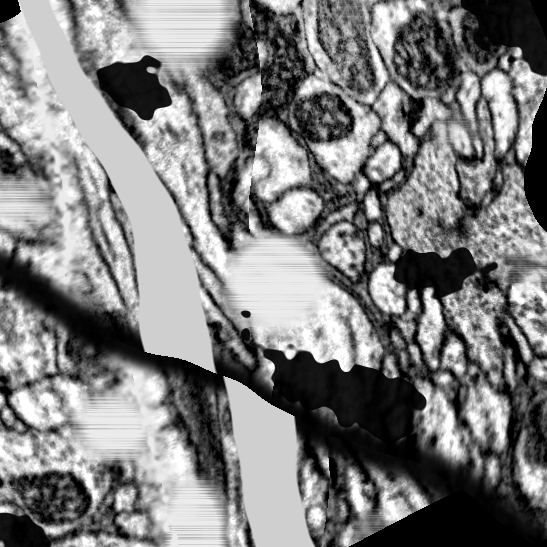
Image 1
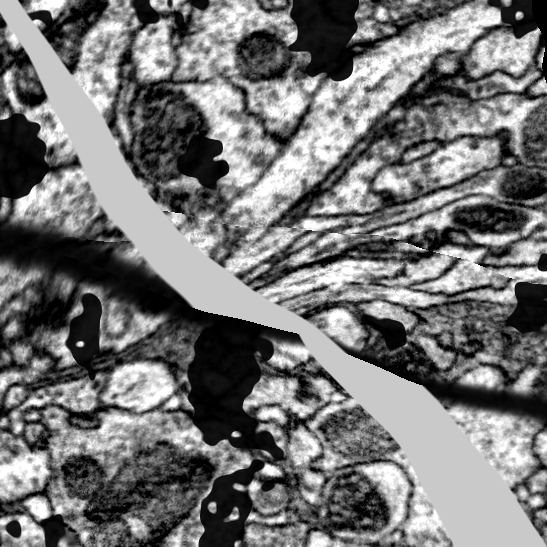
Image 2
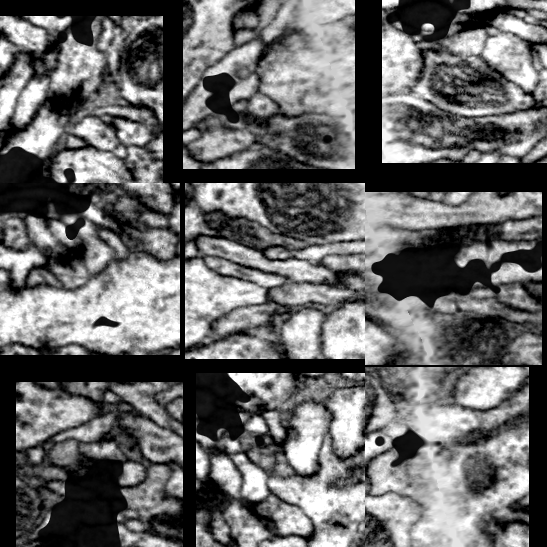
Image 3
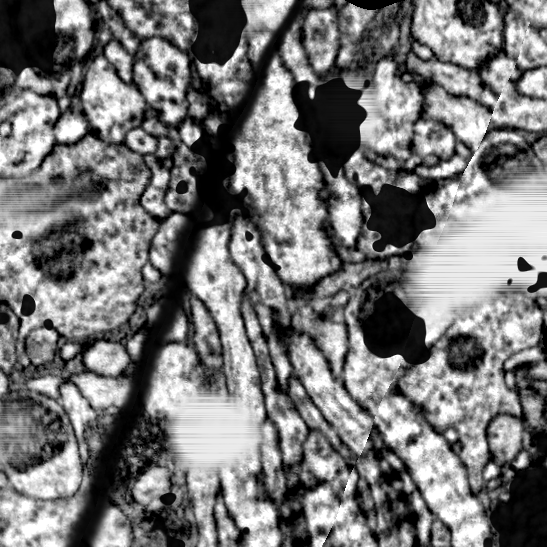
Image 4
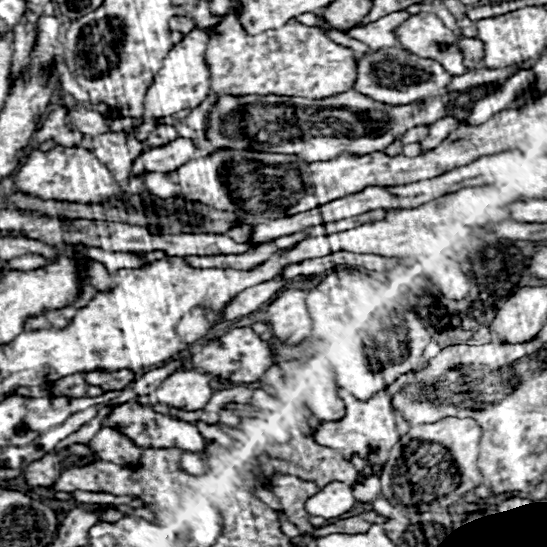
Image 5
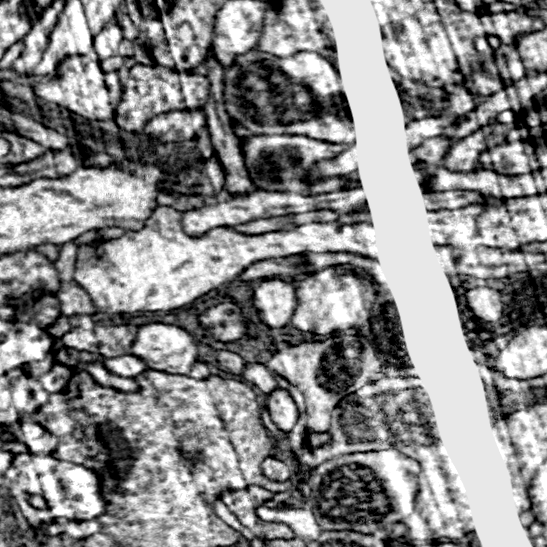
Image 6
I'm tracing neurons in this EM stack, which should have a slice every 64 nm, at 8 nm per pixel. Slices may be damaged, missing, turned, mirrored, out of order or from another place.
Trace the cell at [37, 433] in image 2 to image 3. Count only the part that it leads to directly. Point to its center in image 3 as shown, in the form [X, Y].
[130, 474]

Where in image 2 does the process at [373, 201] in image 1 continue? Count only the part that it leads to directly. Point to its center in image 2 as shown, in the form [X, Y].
[276, 413]

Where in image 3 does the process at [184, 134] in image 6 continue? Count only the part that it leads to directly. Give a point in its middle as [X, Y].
[218, 143]

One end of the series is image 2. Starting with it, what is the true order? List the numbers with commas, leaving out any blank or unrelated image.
2, 4, 6, 1, 5, 3

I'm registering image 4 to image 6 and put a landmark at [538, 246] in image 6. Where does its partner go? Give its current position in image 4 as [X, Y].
[228, 536]

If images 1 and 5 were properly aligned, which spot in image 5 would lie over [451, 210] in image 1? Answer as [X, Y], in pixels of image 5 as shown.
[276, 472]

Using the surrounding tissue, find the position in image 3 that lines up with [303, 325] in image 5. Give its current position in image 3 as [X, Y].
[312, 351]

